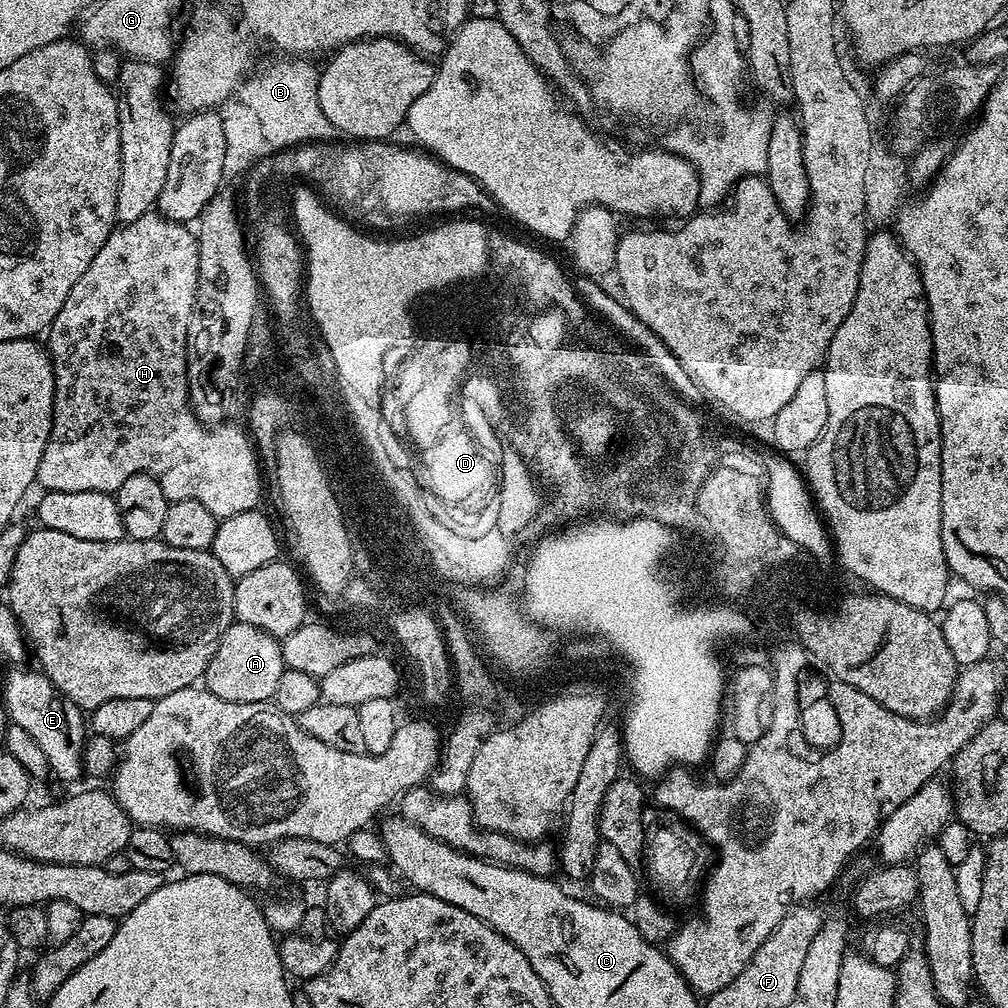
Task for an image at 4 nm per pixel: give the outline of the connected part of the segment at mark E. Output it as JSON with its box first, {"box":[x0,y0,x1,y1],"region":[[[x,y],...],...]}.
{"box":[3,666,90,784],"region":[[[24,666],[13,667],[16,669],[4,680],[3,711],[8,713],[11,723],[22,726],[22,730],[27,730],[34,742],[42,746],[51,775],[72,784],[86,772],[84,750],[90,732],[86,727],[85,709],[79,708],[66,694],[59,692],[43,672],[31,672],[28,668],[20,667]]]}

